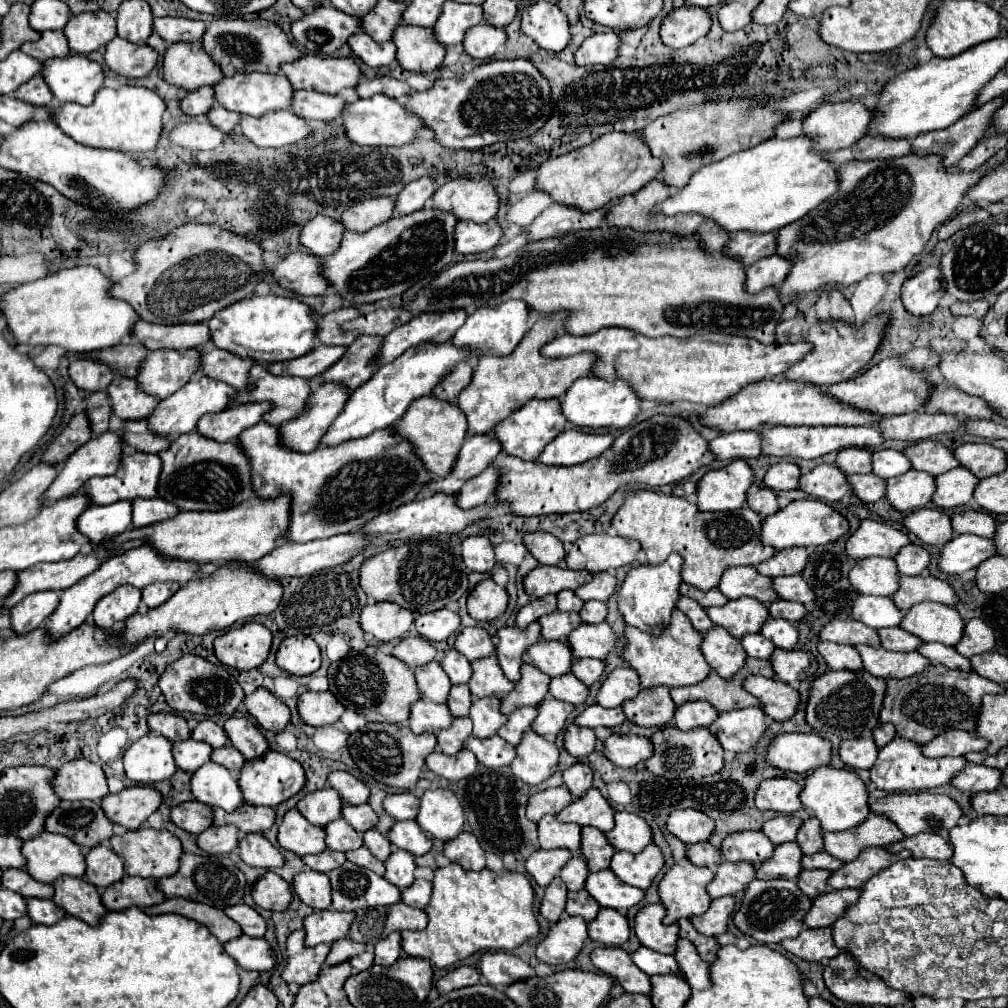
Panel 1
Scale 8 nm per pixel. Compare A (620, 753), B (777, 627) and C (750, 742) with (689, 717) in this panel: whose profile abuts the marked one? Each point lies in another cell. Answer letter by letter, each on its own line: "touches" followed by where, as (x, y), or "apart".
A: apart
B: apart
C: touches (714, 721)

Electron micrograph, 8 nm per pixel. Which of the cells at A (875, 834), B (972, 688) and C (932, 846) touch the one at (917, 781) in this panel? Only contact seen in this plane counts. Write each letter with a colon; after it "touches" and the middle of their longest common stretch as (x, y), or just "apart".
A: apart
B: touches (910, 739)
C: apart

